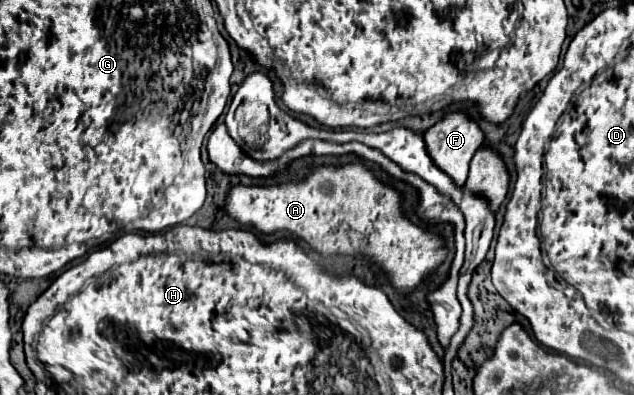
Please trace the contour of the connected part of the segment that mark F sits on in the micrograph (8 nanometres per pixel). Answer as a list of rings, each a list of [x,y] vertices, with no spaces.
[[[449,113],[443,117],[443,121],[439,121],[437,125],[433,125],[427,133],[425,133],[425,147],[427,153],[431,155],[433,163],[447,173],[453,183],[465,185],[467,173],[469,173],[469,161],[473,159],[475,151],[483,145],[483,131],[479,129],[479,125],[475,121],[471,121],[465,113]]]

